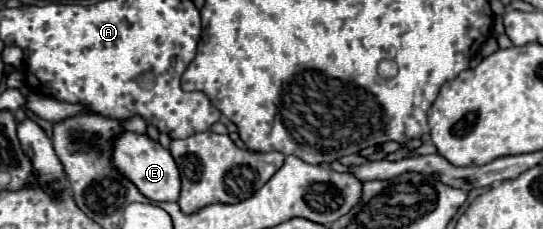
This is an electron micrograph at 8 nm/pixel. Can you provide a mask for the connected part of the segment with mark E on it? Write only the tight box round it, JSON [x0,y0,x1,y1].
[114,131,180,201]

